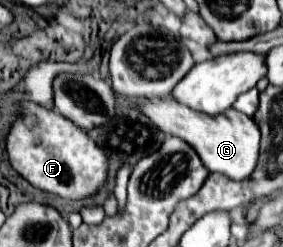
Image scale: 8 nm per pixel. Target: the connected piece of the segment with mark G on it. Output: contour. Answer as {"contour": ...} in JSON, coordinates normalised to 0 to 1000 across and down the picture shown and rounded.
{"contour":[[[530,401],[516,417],[495,417],[495,449],[523,466],[537,498],[572,530],[650,563],[707,628],[735,692],[792,700],[827,733],[876,725],[898,700],[919,619],[919,522],[890,474],[841,457],[834,441],[806,441],[770,474],[742,474],[657,425],[636,425],[615,401]]]}

